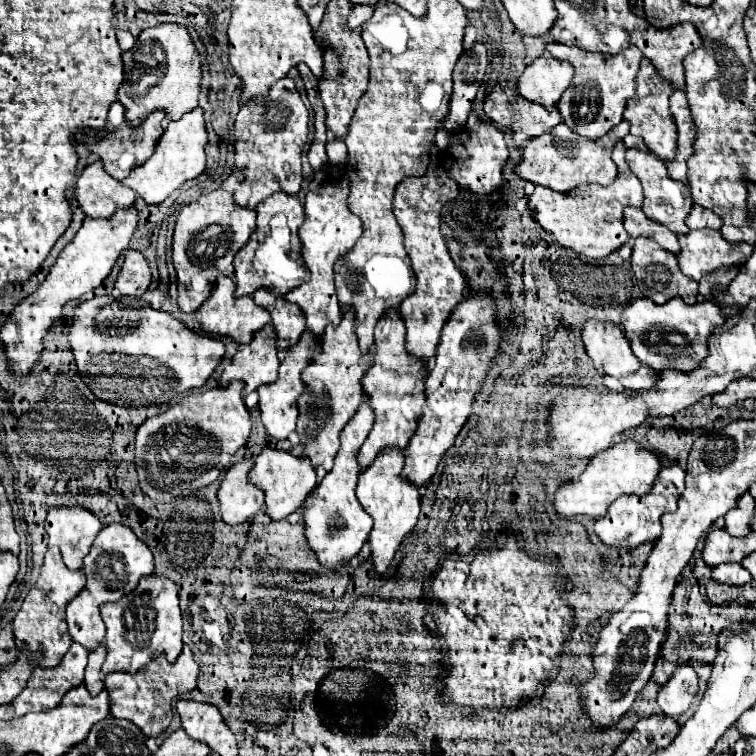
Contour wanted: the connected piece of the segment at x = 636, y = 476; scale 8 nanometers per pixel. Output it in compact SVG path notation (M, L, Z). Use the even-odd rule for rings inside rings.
M632 440L618 442L608 450L598 452L598 456L590 460L586 470L578 476L578 480L560 486L552 502L554 510L560 518L574 518L574 516L588 516L592 520L602 518L606 514L606 508L616 498L624 494L644 496L646 492L650 492L650 484L656 480L658 470L660 470L660 460L654 456L654 452L642 448Z

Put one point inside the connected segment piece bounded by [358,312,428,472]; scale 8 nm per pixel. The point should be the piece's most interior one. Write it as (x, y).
(394, 387)

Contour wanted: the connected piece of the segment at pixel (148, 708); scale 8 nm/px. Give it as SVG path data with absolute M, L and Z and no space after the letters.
M184 646L182 654L174 664L170 664L166 656L158 656L136 674L112 672L104 678L104 690L110 698L110 716L130 720L142 730L144 736L158 738L172 720L172 700L184 692L192 692L196 688L196 678L198 664L194 662L194 656L188 646Z

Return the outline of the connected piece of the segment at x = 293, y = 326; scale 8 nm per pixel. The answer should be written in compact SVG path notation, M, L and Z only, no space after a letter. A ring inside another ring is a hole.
M262 290L254 292L252 298L258 306L268 310L272 316L272 326L276 330L278 350L286 350L286 348L294 346L306 328L304 316L298 312L298 308L294 308L294 304L286 304L284 298L274 300L270 296L270 292L262 292Z

